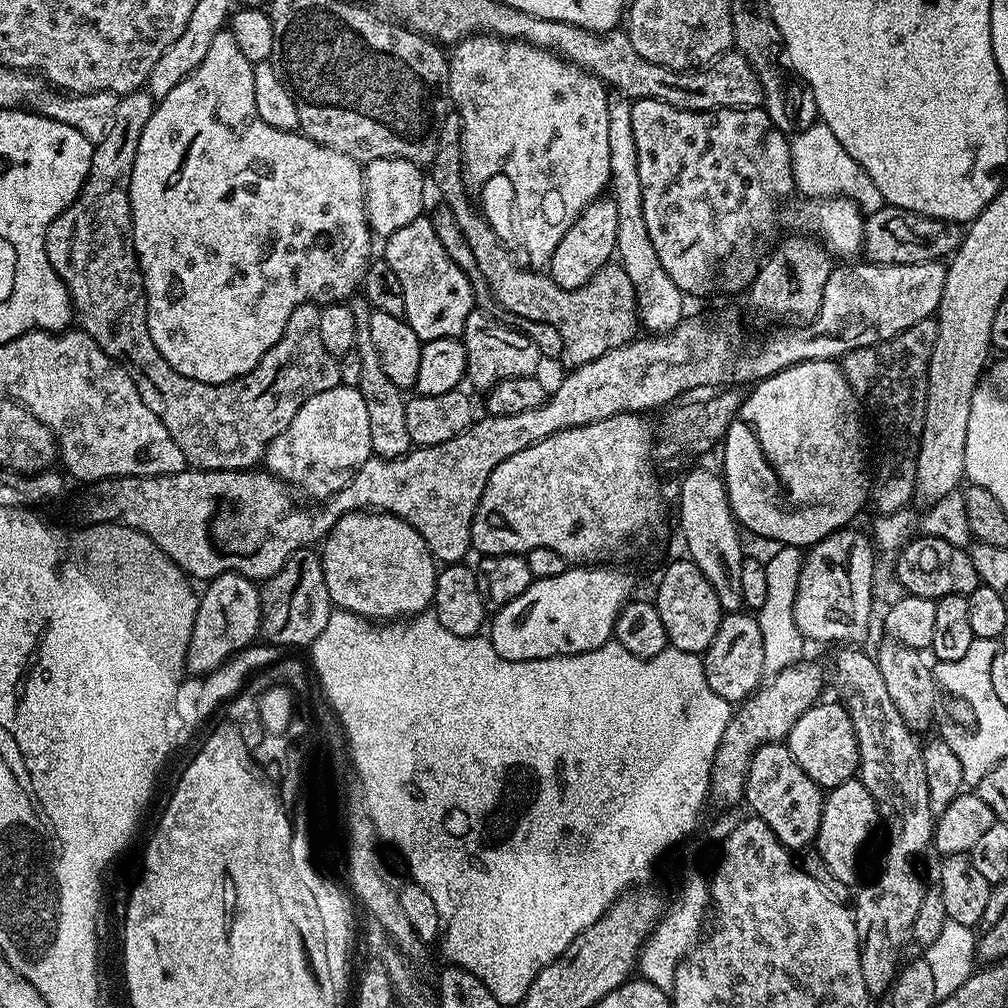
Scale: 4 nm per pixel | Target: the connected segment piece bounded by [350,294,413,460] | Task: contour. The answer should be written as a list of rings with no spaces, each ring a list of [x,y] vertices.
[[[356,294],[351,297],[350,307],[354,314],[354,322],[358,326],[355,352],[362,358],[362,378],[360,379],[360,393],[366,401],[366,411],[370,417],[370,442],[372,451],[381,460],[396,460],[405,456],[413,447],[410,433],[406,428],[406,396],[390,377],[386,370],[382,370],[382,362],[378,359],[378,350],[374,342],[370,342],[370,318],[373,309],[363,295]]]

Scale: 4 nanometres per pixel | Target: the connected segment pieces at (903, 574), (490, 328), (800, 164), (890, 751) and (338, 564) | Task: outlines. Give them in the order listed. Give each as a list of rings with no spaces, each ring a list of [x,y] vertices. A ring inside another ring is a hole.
[[[923,534],[917,537],[917,540],[909,539],[896,556],[896,580],[907,595],[937,601],[950,594],[969,596],[979,586],[978,570],[974,570],[974,562],[965,549],[951,545],[942,538]]]
[[[474,310],[470,318],[466,318],[462,339],[468,359],[467,383],[487,390],[511,376],[537,375],[536,367],[542,363],[539,346],[529,336],[525,336],[523,331],[516,329],[515,332],[514,329],[499,324],[494,317],[488,315],[492,314],[484,310]]]
[[[818,120],[808,128],[804,128],[800,133],[795,133],[791,139],[791,162],[792,173],[795,176],[796,189],[800,194],[808,196],[807,199],[828,199],[830,197],[846,197],[859,206],[861,212],[865,215],[877,212],[880,208],[885,207],[886,201],[882,198],[882,192],[878,190],[859,162],[849,155],[849,152],[835,138],[833,131]]]
[[[840,646],[837,649],[832,660],[832,672],[830,668],[830,684],[836,687],[839,703],[844,705],[852,719],[860,755],[858,778],[866,790],[870,790],[870,798],[874,798],[882,832],[884,828],[884,836],[888,839],[880,873],[865,888],[857,887],[854,892],[862,978],[869,997],[876,998],[889,991],[896,977],[896,962],[900,958],[904,939],[909,939],[918,906],[926,895],[923,882],[912,869],[912,859],[932,844],[934,813],[930,806],[930,790],[926,786],[921,741],[916,741],[919,739],[912,729],[902,722],[902,714],[898,714],[898,706],[894,706],[886,690],[886,682],[875,659],[869,653],[867,656],[859,652],[861,649],[856,646]]]
[[[371,510],[347,512],[323,541],[322,559],[329,597],[337,609],[366,616],[373,622],[392,622],[429,611],[434,598],[438,561],[422,534],[400,516]]]

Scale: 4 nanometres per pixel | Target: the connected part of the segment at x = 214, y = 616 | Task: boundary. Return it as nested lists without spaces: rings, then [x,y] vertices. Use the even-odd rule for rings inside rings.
[[[227,572],[221,576],[215,576],[207,581],[205,592],[199,593],[200,605],[196,611],[196,621],[190,646],[188,647],[188,675],[203,676],[205,672],[213,672],[221,660],[228,660],[234,652],[241,652],[243,648],[252,644],[261,631],[261,620],[264,616],[264,608],[261,604],[261,589],[257,581],[250,580],[239,572]]]

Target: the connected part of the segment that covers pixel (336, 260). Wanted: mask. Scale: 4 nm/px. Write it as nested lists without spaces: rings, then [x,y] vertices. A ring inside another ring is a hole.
[[[228,30],[214,34],[214,42],[210,42],[206,58],[202,58],[196,69],[153,107],[150,122],[146,122],[142,138],[138,138],[128,197],[132,207],[132,237],[136,257],[140,263],[140,273],[144,276],[150,338],[154,338],[158,354],[162,354],[162,358],[166,358],[166,362],[170,362],[178,374],[198,382],[225,384],[250,374],[266,350],[270,350],[270,346],[282,338],[282,330],[286,330],[286,322],[290,322],[290,314],[294,314],[298,306],[309,302],[323,306],[347,301],[363,285],[373,255],[374,237],[368,226],[364,205],[364,170],[361,161],[322,146],[299,131],[283,132],[274,126],[266,126],[266,122],[258,118],[258,106],[254,106],[254,66],[246,54],[238,50],[238,42],[234,42]]]

